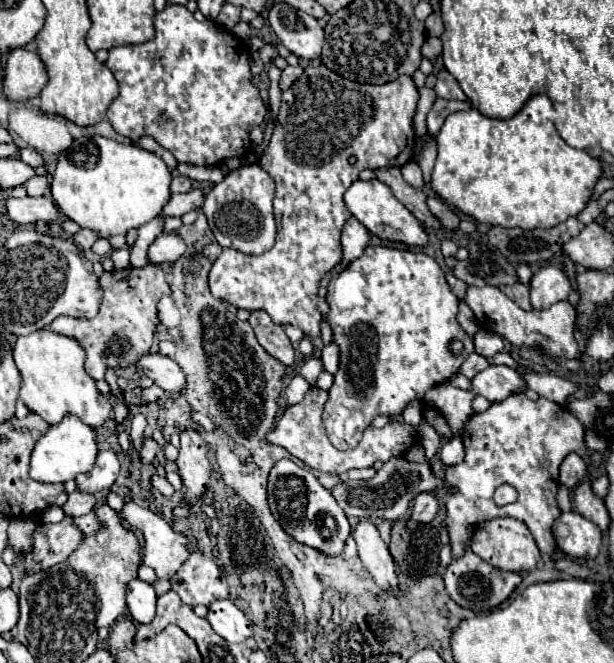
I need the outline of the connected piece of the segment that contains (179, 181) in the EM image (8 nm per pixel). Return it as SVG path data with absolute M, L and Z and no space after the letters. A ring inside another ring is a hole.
M176 175L176 177L172 179L170 189L172 189L172 193L188 193L188 191L192 189L192 185L190 185L190 179L188 179L188 177Z

